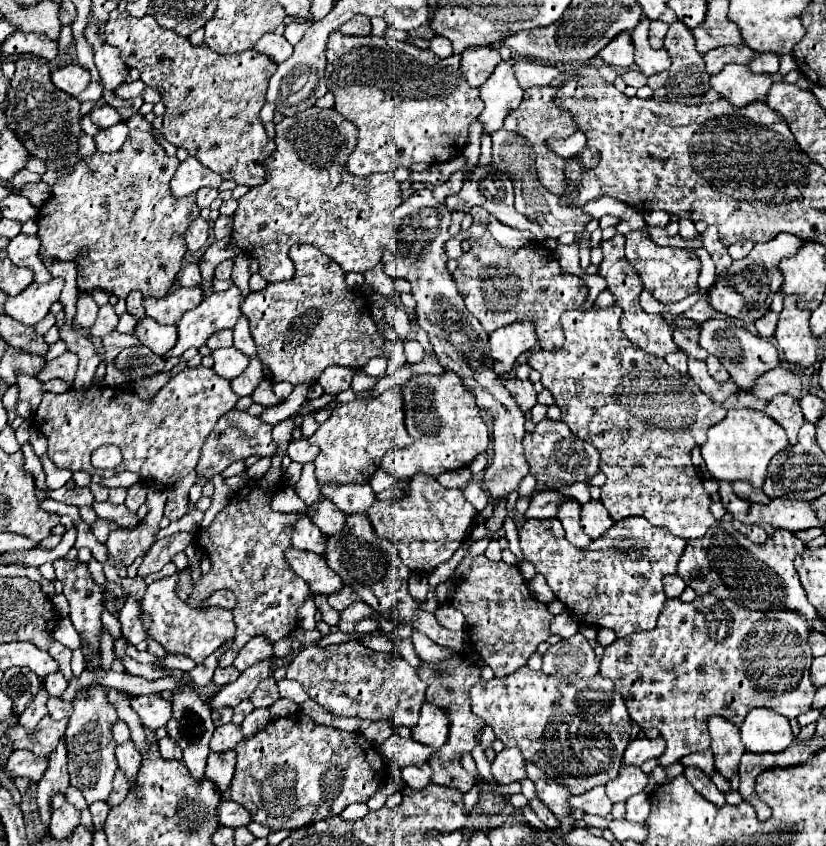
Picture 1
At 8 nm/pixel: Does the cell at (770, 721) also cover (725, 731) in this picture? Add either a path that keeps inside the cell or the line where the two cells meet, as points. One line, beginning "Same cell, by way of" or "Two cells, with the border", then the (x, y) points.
Two cells, with the border (739, 727), (741, 737), (747, 751)

